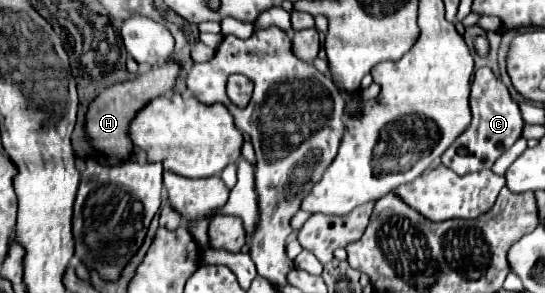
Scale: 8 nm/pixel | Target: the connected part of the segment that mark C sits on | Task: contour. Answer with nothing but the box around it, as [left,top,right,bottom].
[441,68,525,176]

